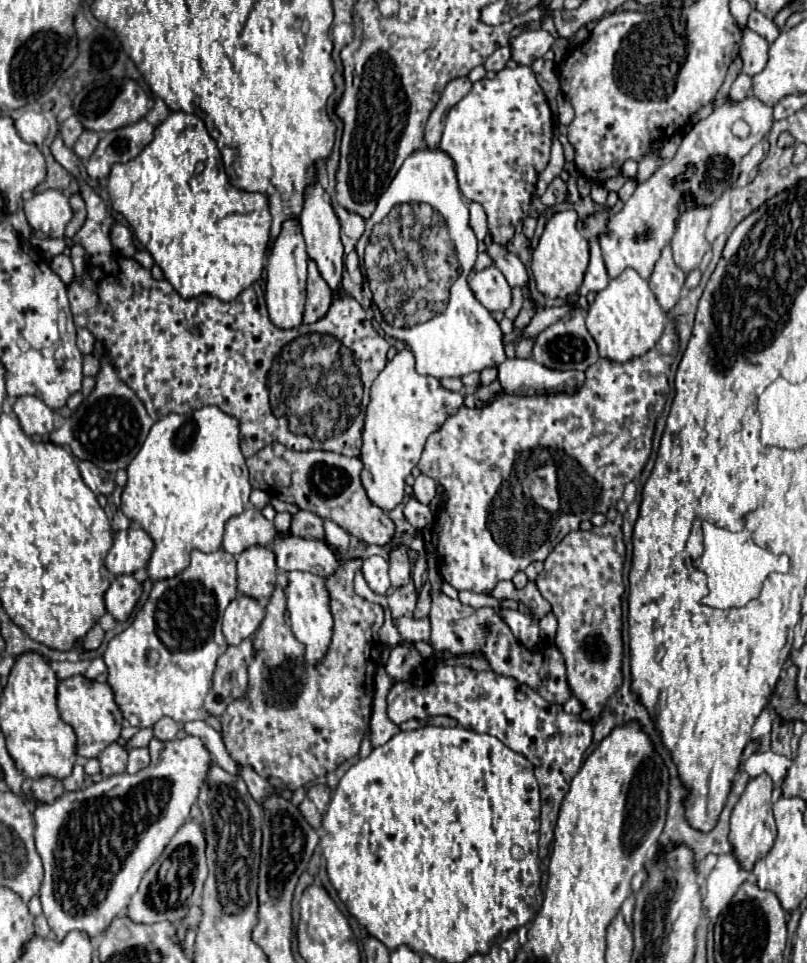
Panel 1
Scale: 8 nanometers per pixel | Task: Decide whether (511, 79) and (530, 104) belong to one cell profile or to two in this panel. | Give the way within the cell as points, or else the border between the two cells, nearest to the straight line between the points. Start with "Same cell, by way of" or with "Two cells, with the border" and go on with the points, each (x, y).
Same cell, by way of (519, 103)

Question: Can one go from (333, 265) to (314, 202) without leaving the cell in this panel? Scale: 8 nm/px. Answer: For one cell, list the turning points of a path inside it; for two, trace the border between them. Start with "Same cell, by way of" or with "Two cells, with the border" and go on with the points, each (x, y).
Same cell, by way of (324, 264), (315, 231)

